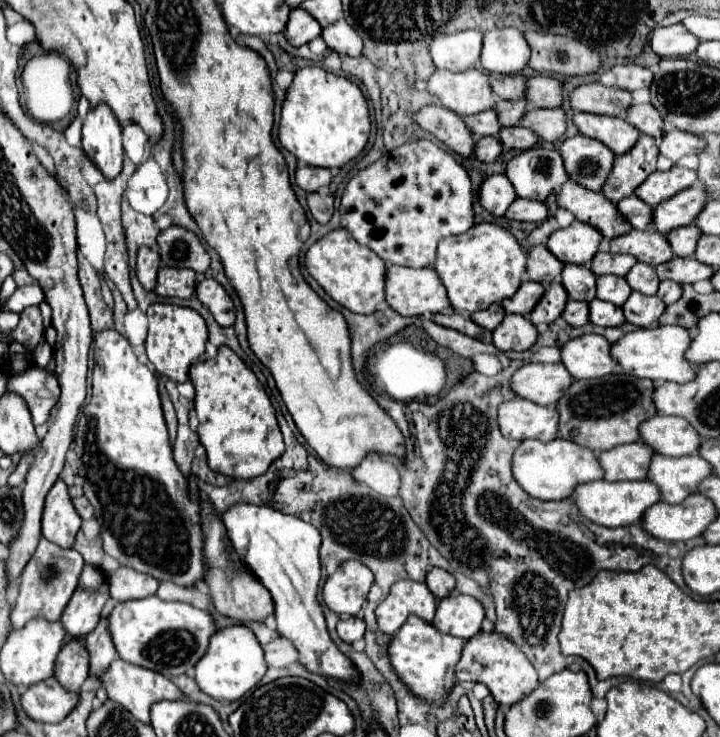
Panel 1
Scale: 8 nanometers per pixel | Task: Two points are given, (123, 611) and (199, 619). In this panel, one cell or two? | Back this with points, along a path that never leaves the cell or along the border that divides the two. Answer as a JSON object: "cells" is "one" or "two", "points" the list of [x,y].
{"cells":"one","points":[[136,608],[181,609]]}

